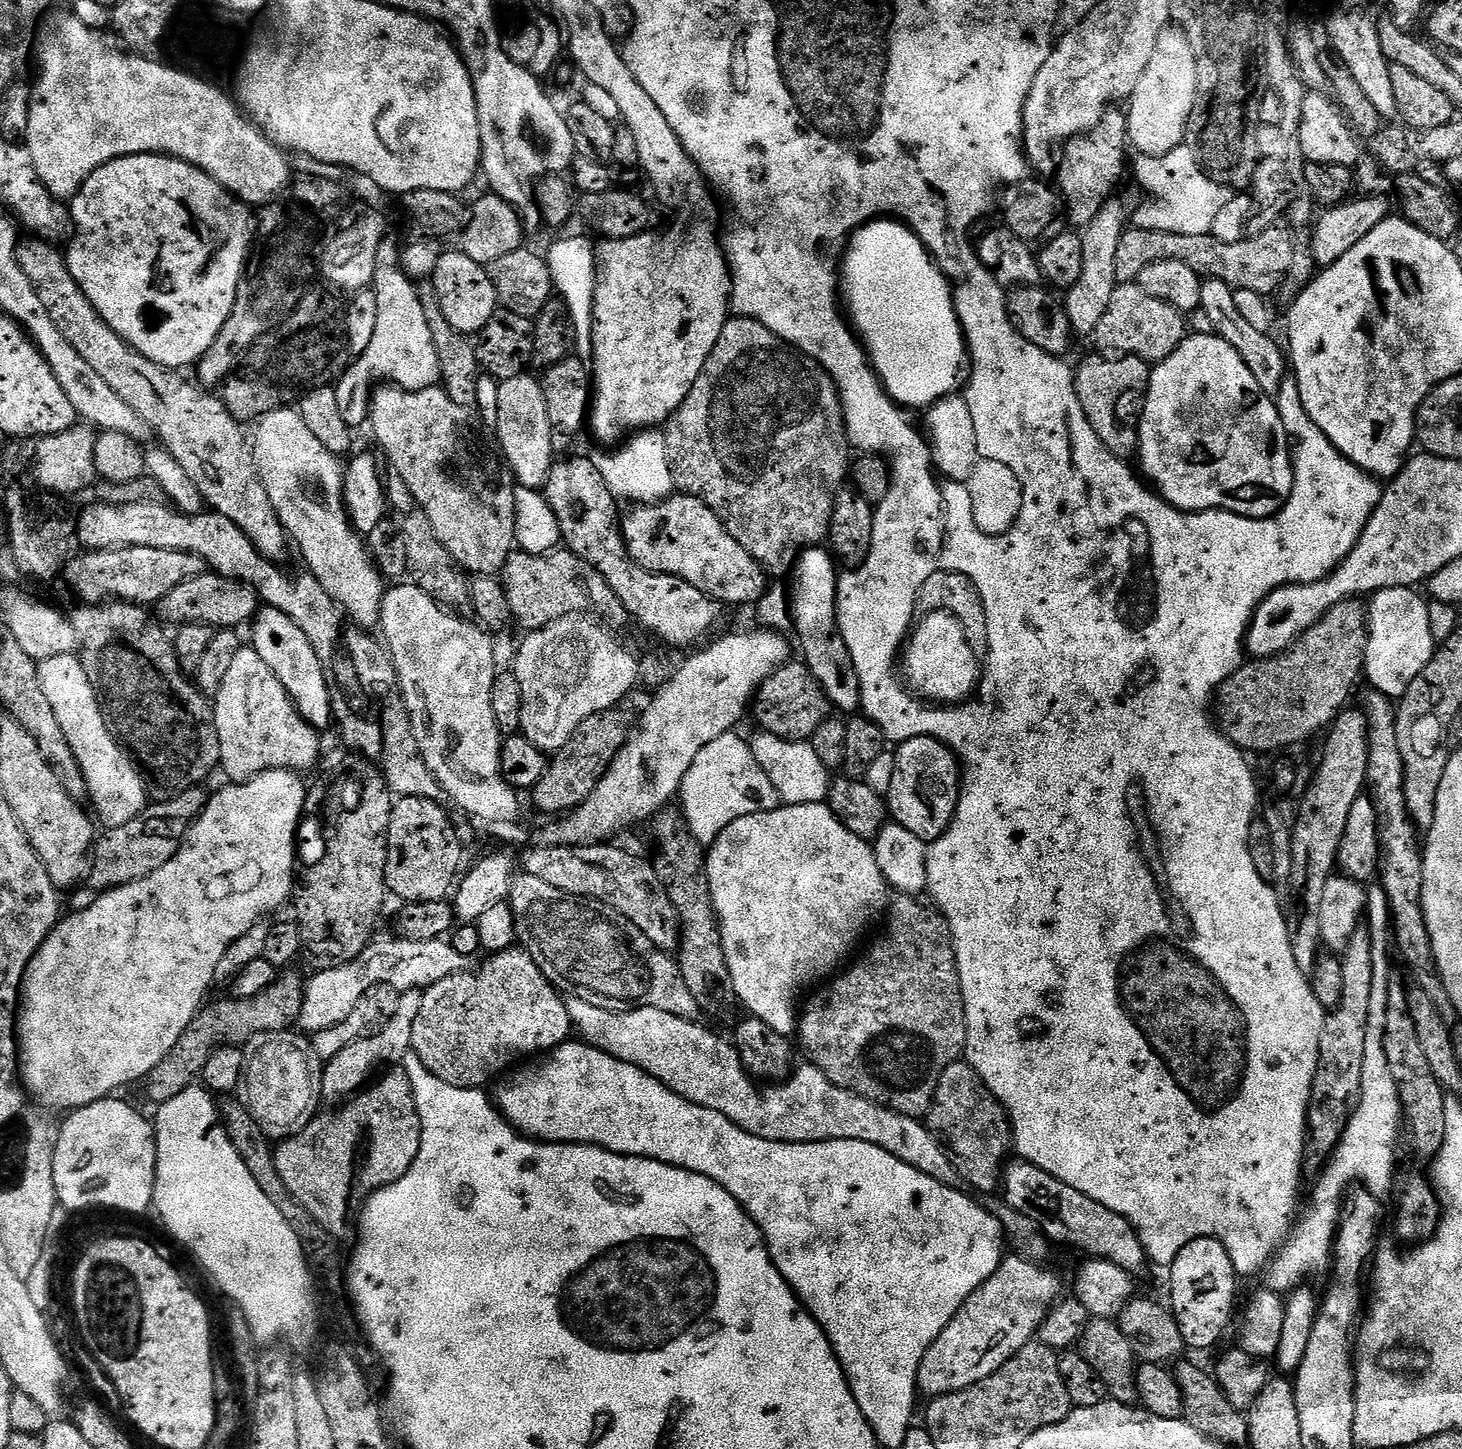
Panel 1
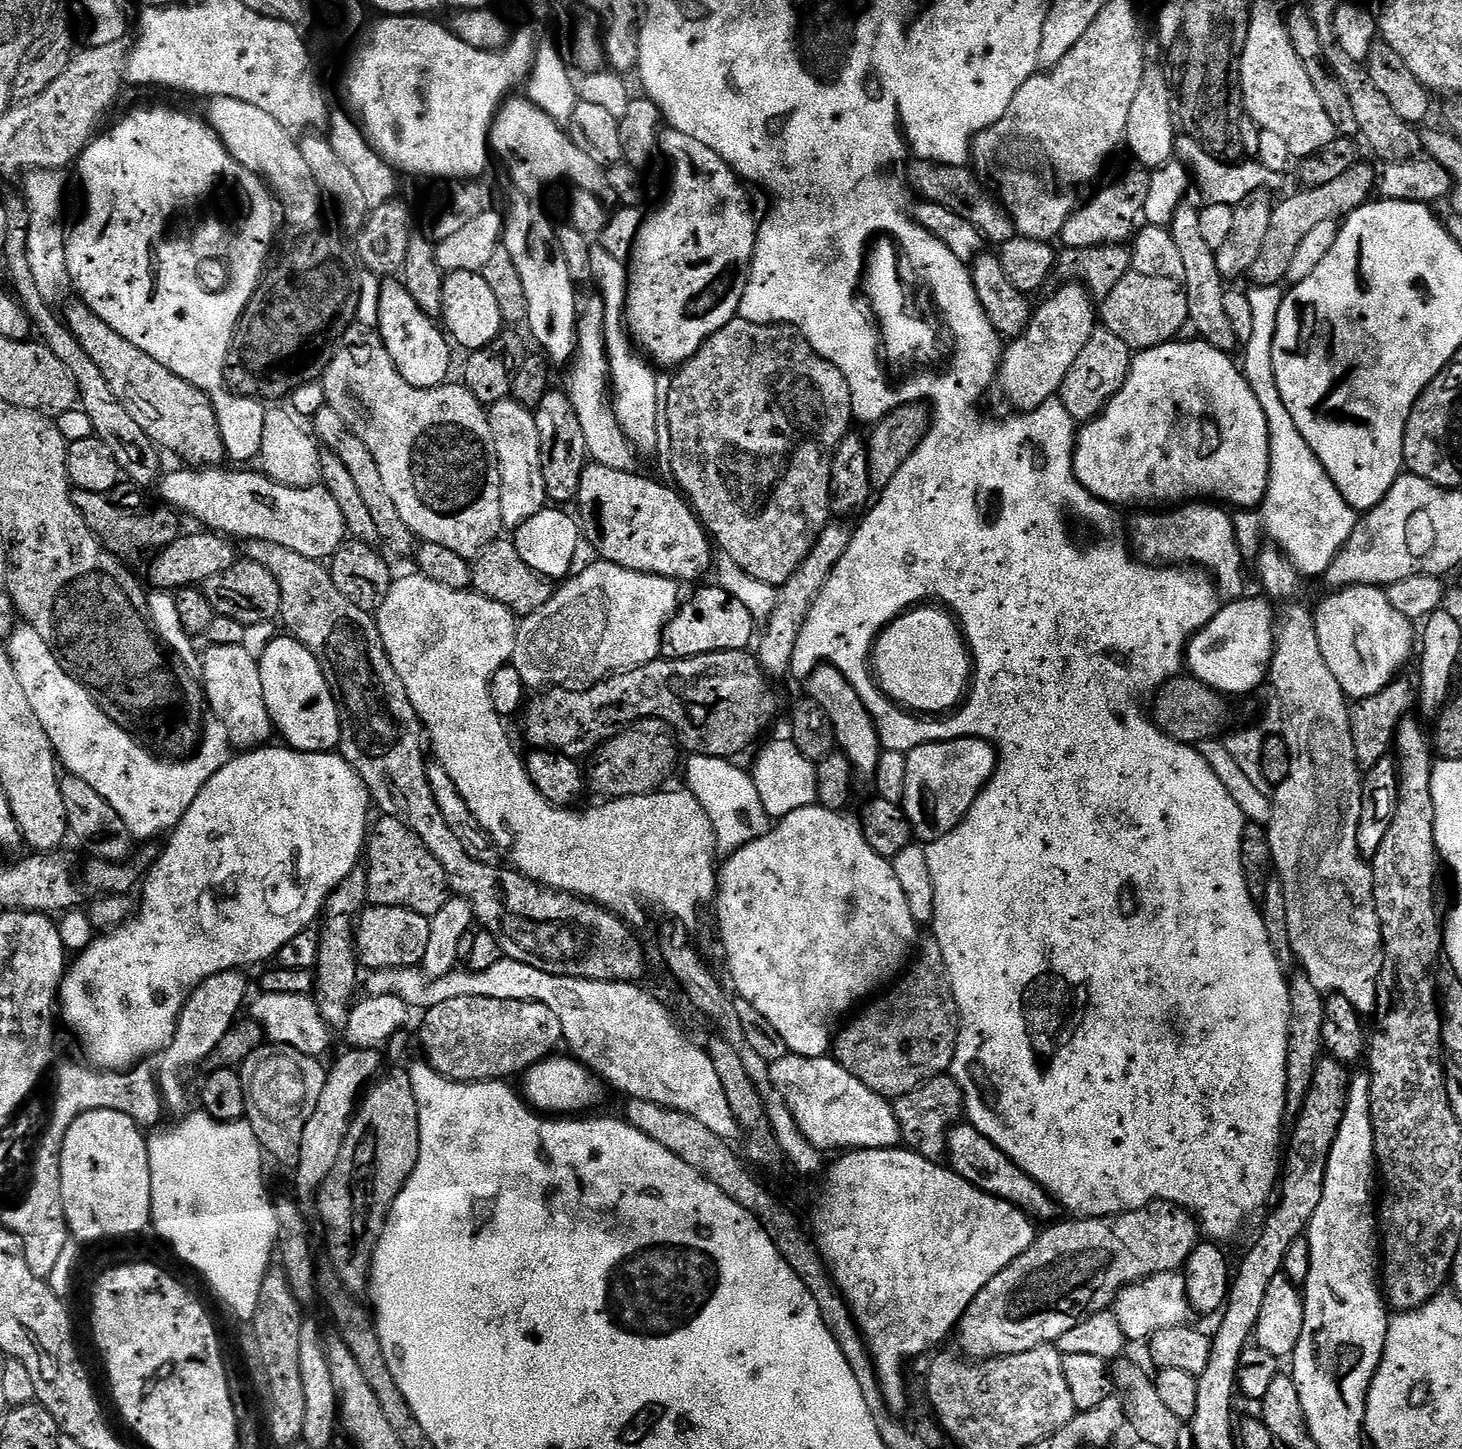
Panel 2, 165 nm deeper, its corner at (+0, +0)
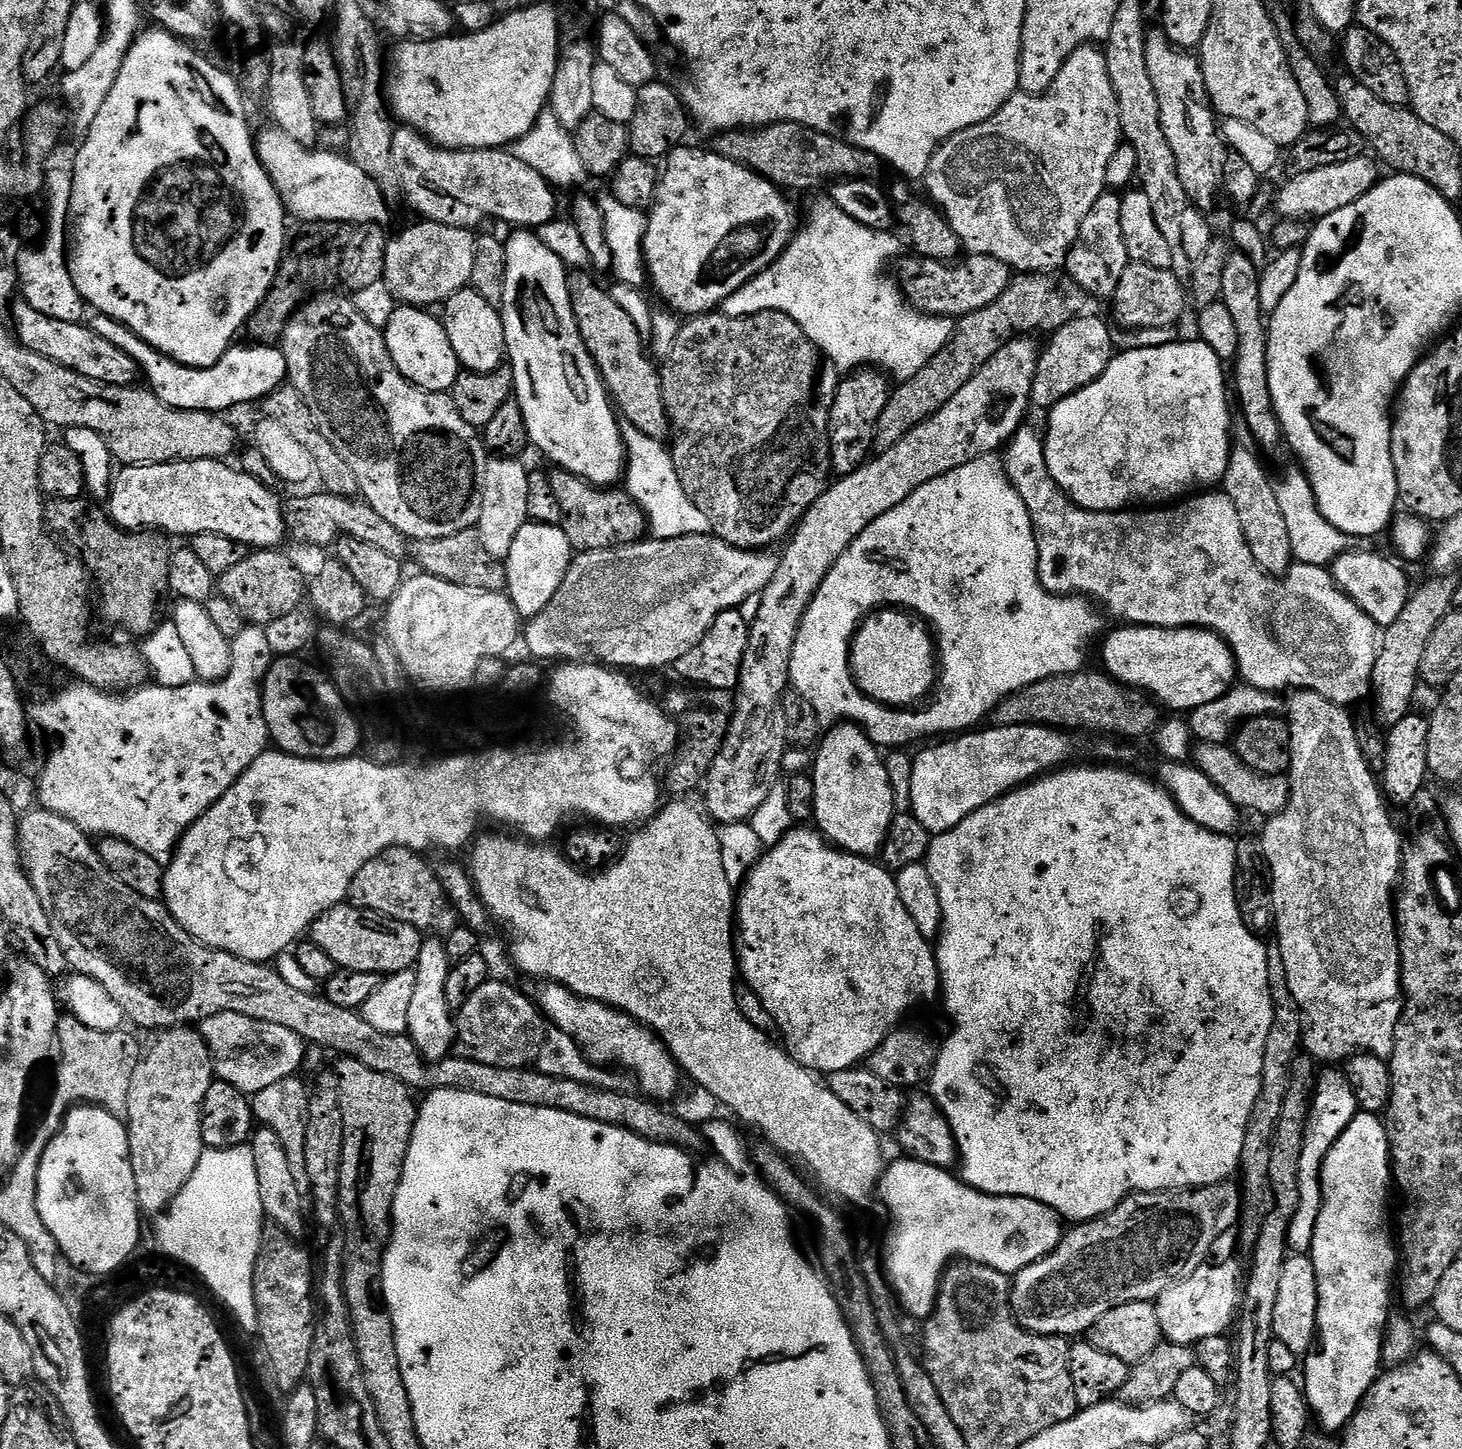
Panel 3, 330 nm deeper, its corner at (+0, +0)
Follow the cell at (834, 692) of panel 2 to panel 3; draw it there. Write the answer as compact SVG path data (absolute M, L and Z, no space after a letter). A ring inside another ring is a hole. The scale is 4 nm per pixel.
M841 722L831 725L821 735L815 749L816 761L810 775L814 786L814 824L829 844L855 856L872 858L883 849L884 839L890 830L893 818L898 815L894 802L894 790L890 786L890 774L886 774L884 756L878 745L859 724Z

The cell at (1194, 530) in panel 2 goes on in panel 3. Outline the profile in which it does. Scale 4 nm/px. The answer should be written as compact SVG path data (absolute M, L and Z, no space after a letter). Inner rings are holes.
M1021 426L1017 430L1015 436L1012 437L1010 443L1007 445L1006 453L1003 457L1004 466L1006 469L1006 475L1008 481L1012 484L1013 488L1018 490L1018 494L1022 498L1022 502L1026 506L1026 510L1030 514L1030 522L1034 526L1034 534L1036 535L1036 545L1038 546L1038 574L1040 575L1040 581L1042 586L1046 589L1047 592L1053 592L1055 596L1083 596L1085 598L1091 598L1109 617L1117 616L1120 619L1120 622L1127 622L1132 626L1143 626L1145 628L1206 628L1222 637L1226 643L1232 647L1232 653L1236 655L1236 666L1238 669L1238 676L1245 685L1250 687L1257 687L1258 690L1270 691L1273 694L1281 694L1280 692L1287 693L1289 690L1307 690L1309 692L1317 692L1322 694L1322 698L1327 700L1332 700L1334 703L1341 706L1353 706L1364 695L1369 695L1370 685L1372 683L1372 671L1375 668L1376 655L1378 653L1378 625L1365 613L1362 609L1356 605L1355 601L1343 592L1341 588L1336 585L1335 580L1332 579L1331 571L1327 567L1319 568L1313 564L1305 564L1303 562L1293 563L1292 567L1284 573L1283 576L1277 578L1274 576L1269 576L1267 572L1262 570L1262 566L1258 566L1258 562L1254 562L1254 554L1250 554L1250 546L1246 546L1246 538L1242 534L1242 522L1238 522L1238 514L1234 510L1234 502L1230 499L1229 496L1225 496L1223 491L1220 490L1208 490L1203 494L1193 495L1191 498L1185 499L1183 502L1177 503L1175 506L1156 506L1151 510L1125 510L1122 512L1091 512L1085 508L1079 508L1076 503L1068 497L1065 492L1058 486L1058 482L1054 482L1054 478L1050 474L1050 466L1046 466L1046 454L1044 453L1044 437L1038 431L1035 432L1034 429L1028 428L1029 426Z

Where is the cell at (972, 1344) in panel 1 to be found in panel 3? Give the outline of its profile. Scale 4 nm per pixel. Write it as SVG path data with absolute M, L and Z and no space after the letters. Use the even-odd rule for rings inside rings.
M1225 1182L1223 1184L1211 1184L1205 1188L1178 1188L1167 1192L1133 1192L1126 1197L1114 1210L1110 1210L1105 1216L1099 1216L1093 1220L1076 1222L1065 1231L1060 1238L1060 1245L1048 1256L1042 1257L1038 1262L1026 1266L1022 1271L1015 1273L1012 1285L1012 1311L1016 1314L1016 1321L1026 1330L1036 1332L1040 1336L1063 1336L1065 1338L1076 1338L1079 1334L1087 1333L1089 1328L1106 1314L1106 1310L1114 1310L1114 1306L1129 1304L1135 1300L1147 1300L1154 1302L1170 1286L1190 1278L1194 1270L1198 1270L1203 1264L1209 1263L1211 1246L1217 1241L1223 1231L1237 1227L1242 1211L1242 1188L1239 1183Z

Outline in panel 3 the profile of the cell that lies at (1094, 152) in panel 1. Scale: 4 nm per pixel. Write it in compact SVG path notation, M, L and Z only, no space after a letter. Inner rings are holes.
M1105 190L1086 214L1078 238L1068 251L1066 275L1074 278L1089 297L1107 301L1118 290L1129 263L1126 238L1122 238L1122 199L1115 191Z

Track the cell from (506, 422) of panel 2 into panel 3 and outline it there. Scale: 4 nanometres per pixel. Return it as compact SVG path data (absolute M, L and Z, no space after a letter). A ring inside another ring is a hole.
M492 458L485 463L480 480L482 494L482 514L478 531L482 546L494 554L494 558L504 560L510 554L510 546L517 537L518 530L529 523L528 499L530 498L529 469L523 468L516 458ZM496 459L496 460L495 460Z

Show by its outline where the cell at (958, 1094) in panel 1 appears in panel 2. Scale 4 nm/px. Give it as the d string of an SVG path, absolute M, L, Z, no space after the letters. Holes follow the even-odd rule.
M951 1075L936 1076L910 1094L895 1097L894 1109L903 1143L927 1160L943 1161L948 1151L948 1133L961 1123L965 1115L964 1095Z

